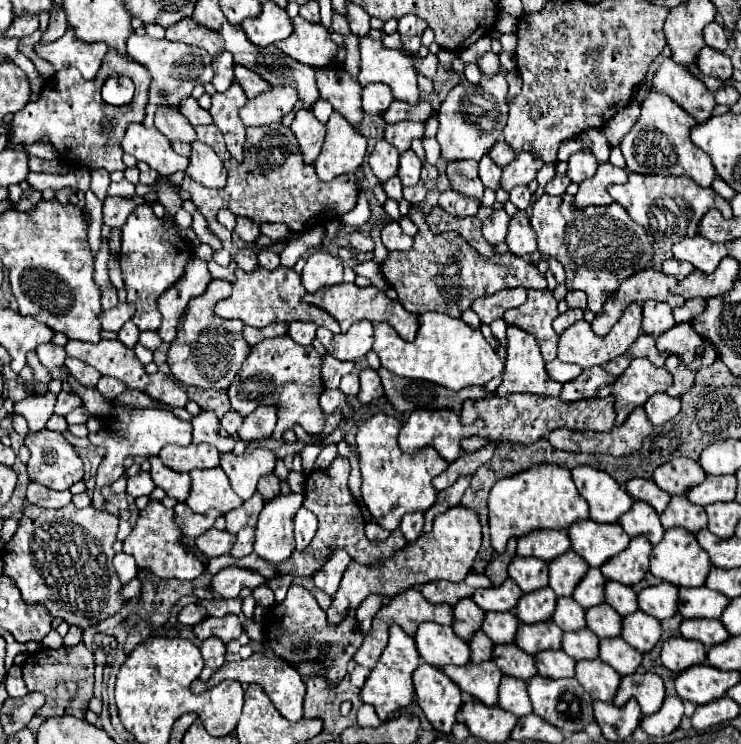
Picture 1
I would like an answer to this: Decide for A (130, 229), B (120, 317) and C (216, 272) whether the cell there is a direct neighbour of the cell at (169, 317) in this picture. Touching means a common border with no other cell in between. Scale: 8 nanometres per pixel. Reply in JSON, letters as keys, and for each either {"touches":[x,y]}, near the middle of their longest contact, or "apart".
{"A":{"touches":[166,291]},"B":"apart","C":{"touches":[208,270]}}

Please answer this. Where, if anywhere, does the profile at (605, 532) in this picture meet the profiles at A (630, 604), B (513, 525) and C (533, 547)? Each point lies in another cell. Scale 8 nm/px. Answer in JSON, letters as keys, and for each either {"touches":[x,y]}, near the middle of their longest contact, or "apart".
{"A":"apart","B":{"touches":[577,520]},"C":{"touches":[568,538]}}

